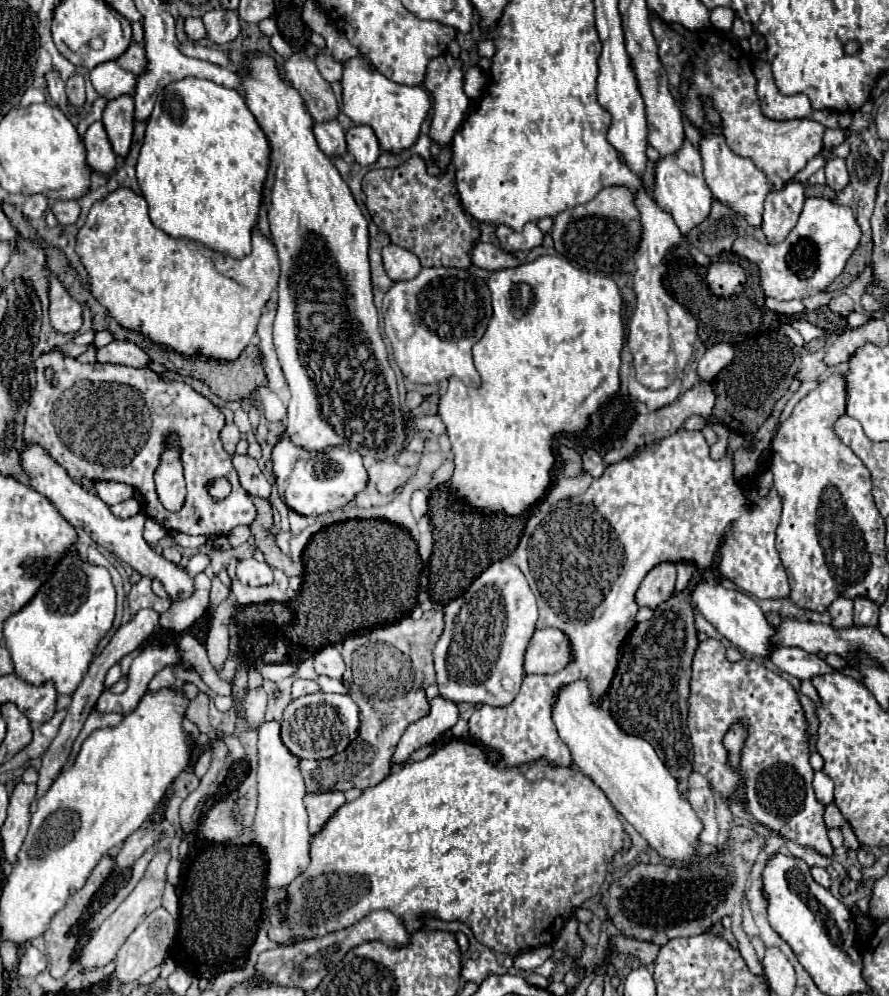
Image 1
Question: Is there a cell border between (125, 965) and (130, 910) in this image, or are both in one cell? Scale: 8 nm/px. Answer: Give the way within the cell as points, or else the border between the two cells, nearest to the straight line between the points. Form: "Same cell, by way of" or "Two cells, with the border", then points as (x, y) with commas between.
Two cells, with the border (114, 961), (120, 948), (130, 937), (130, 934), (138, 928), (150, 912), (153, 912), (162, 905)

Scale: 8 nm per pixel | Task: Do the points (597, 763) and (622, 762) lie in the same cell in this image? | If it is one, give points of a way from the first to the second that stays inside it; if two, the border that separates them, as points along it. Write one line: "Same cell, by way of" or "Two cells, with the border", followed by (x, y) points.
Same cell, by way of (609, 765)

